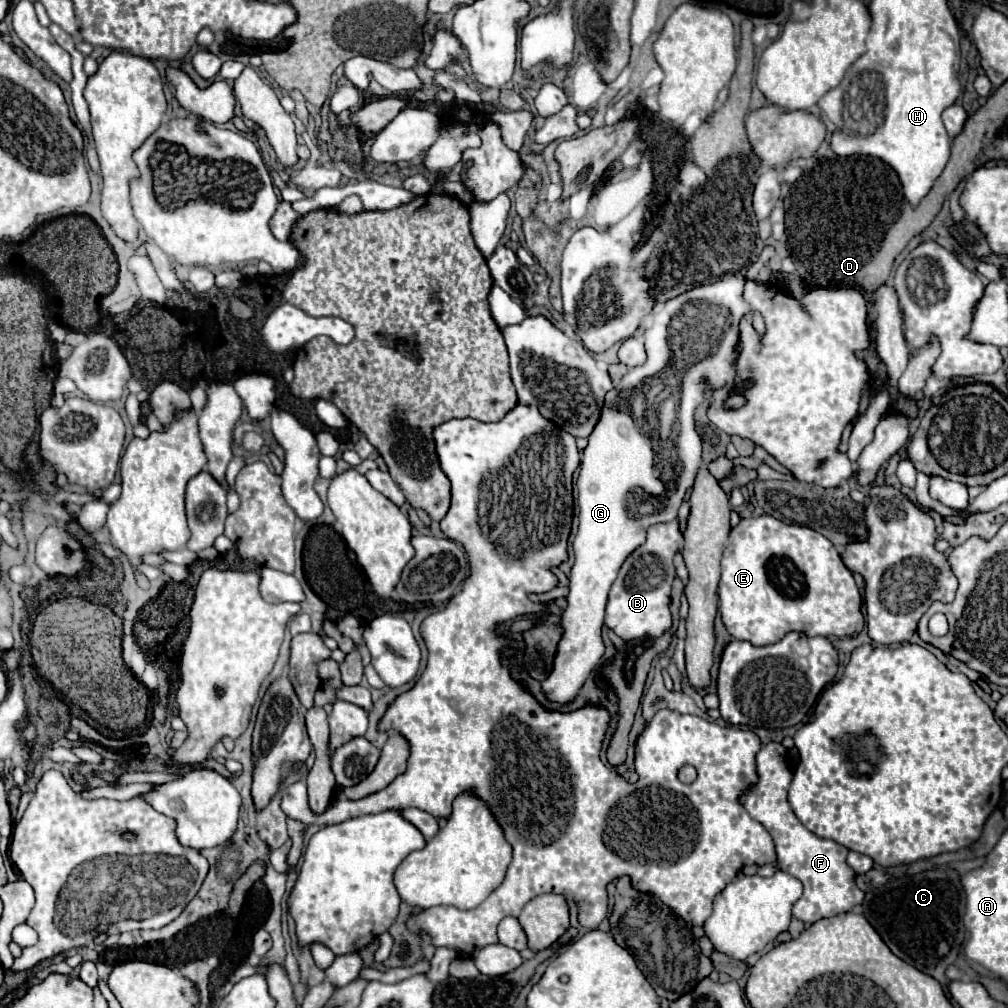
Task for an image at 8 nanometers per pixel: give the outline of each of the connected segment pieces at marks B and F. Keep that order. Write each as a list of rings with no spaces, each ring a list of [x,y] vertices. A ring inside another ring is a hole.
[[[673,520],[669,524],[653,524],[647,532],[647,542],[633,550],[623,562],[617,580],[609,590],[605,608],[605,626],[609,626],[619,638],[657,638],[671,626],[669,594],[671,582],[675,578],[673,556],[677,550],[683,550],[683,534],[679,532],[679,522]]]
[[[769,742],[761,746],[757,754],[757,776],[759,780],[745,792],[743,798],[739,798],[739,802],[773,836],[777,848],[777,868],[803,882],[805,890],[793,906],[793,916],[801,922],[813,924],[821,918],[849,912],[853,906],[861,904],[863,892],[855,886],[855,872],[845,862],[849,850],[831,839],[815,836],[793,814],[787,802],[787,790],[793,772],[787,766],[787,750],[779,742]]]

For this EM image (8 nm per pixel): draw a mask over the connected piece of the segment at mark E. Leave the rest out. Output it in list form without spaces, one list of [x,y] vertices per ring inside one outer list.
[[[773,516],[743,518],[731,530],[721,560],[719,614],[735,640],[745,640],[753,646],[775,644],[789,632],[801,632],[805,636],[853,636],[865,626],[861,592],[837,548],[823,534],[805,526],[785,524]]]

